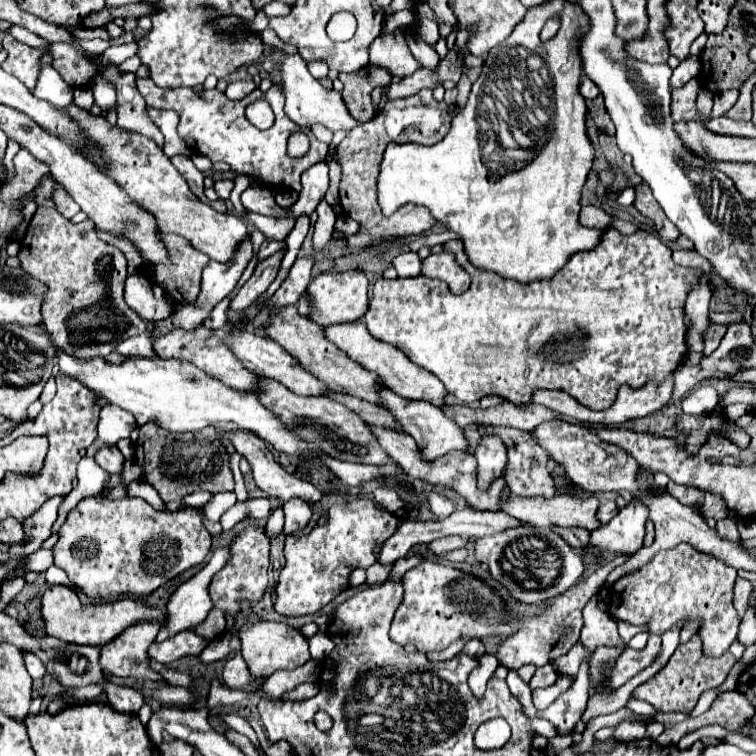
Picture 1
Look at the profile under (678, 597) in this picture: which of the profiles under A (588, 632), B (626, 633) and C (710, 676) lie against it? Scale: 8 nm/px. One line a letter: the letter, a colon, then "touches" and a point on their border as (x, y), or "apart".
A: touches (610, 615)
B: touches (634, 624)
C: touches (702, 651)

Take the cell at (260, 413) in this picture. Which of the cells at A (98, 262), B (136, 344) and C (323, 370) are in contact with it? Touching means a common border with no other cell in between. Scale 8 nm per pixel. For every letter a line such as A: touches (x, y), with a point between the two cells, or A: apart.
A: touches (76, 355)
B: touches (141, 356)
C: apart

